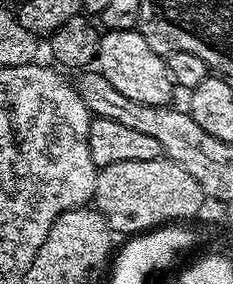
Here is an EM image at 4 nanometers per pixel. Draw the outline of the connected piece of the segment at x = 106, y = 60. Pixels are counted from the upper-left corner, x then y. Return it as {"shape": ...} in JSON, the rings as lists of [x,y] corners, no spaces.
{"shape":[[[139,30],[131,32],[105,31],[100,38],[100,49],[96,55],[95,63],[98,70],[115,86],[126,98],[134,98],[134,102],[142,102],[146,106],[165,106],[174,93],[174,85],[168,74],[165,57],[159,56],[150,50],[150,42]]]}

